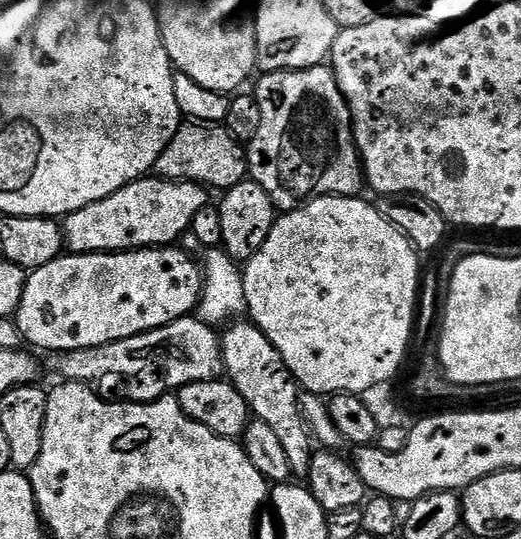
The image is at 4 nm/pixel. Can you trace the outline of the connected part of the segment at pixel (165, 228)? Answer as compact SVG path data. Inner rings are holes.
M148 175L121 187L113 195L92 205L81 207L76 213L62 218L63 241L71 253L126 253L133 249L158 249L176 244L179 236L186 234L193 223L193 215L209 204L206 188L191 181L165 181L162 177Z

